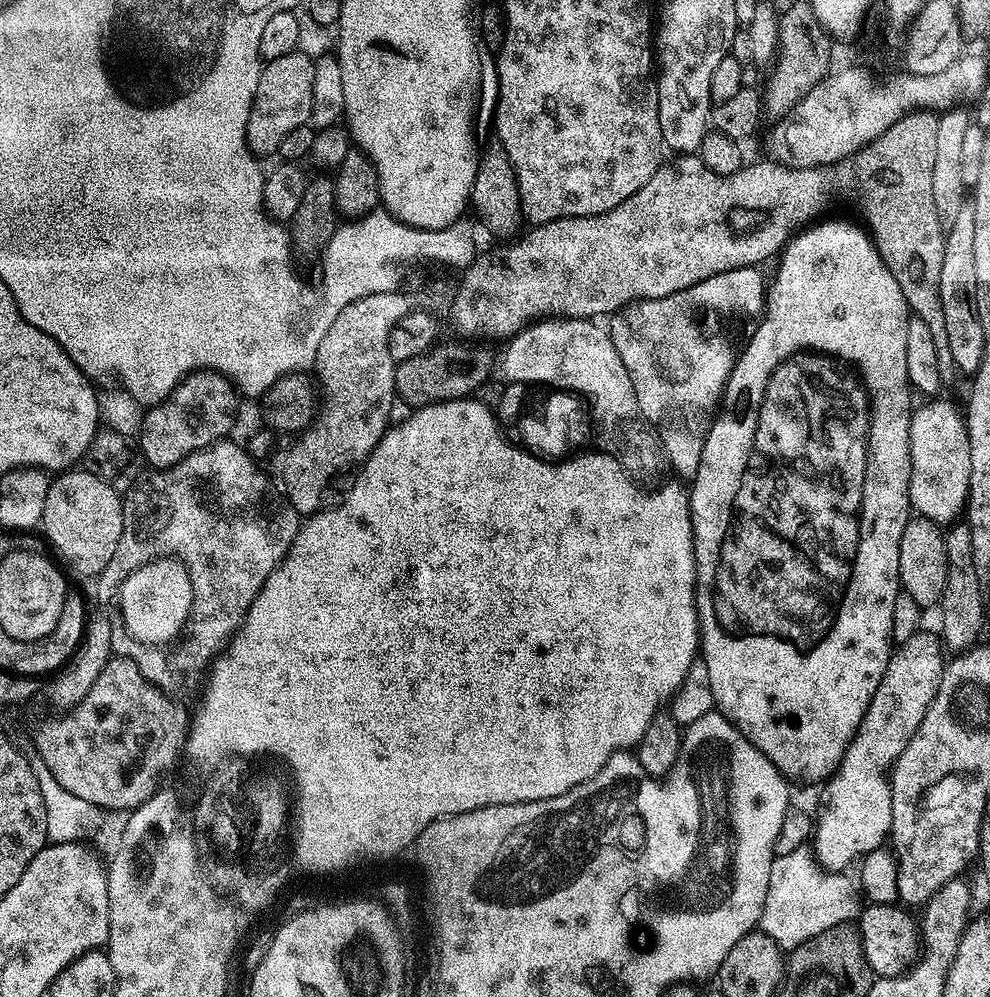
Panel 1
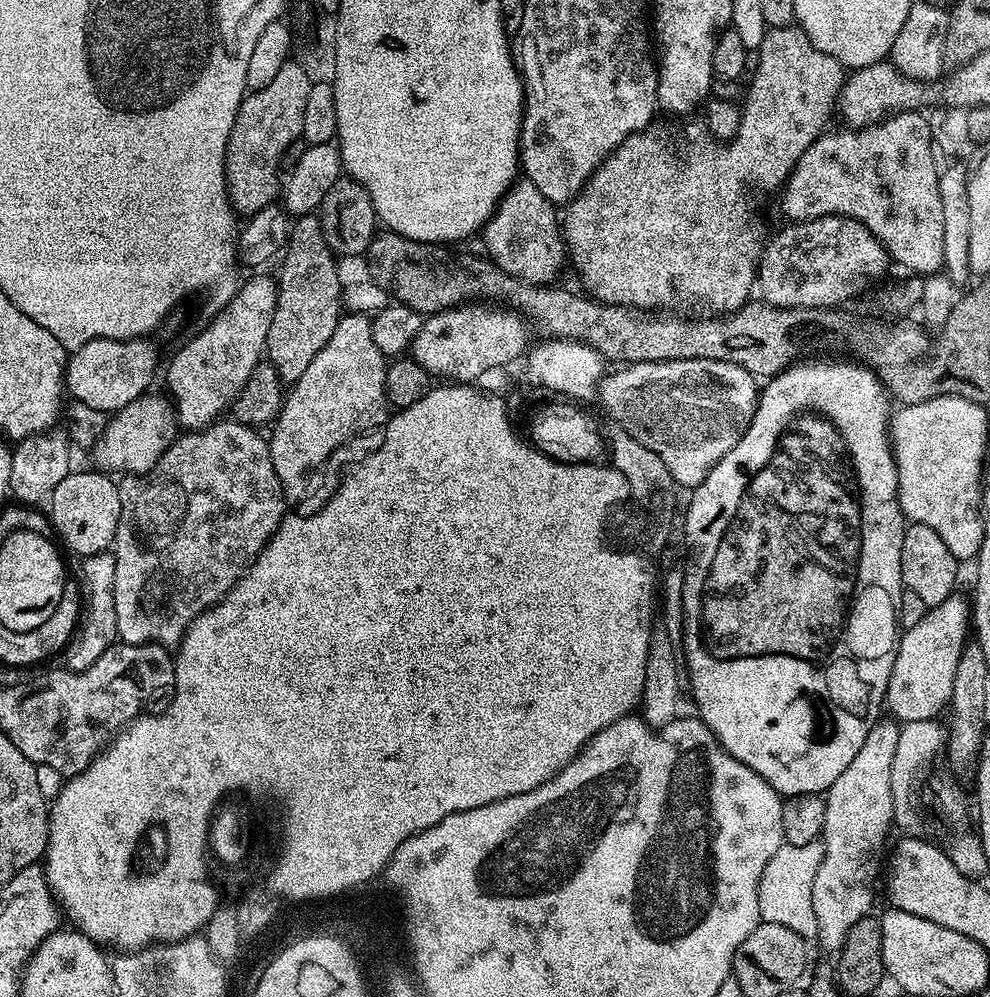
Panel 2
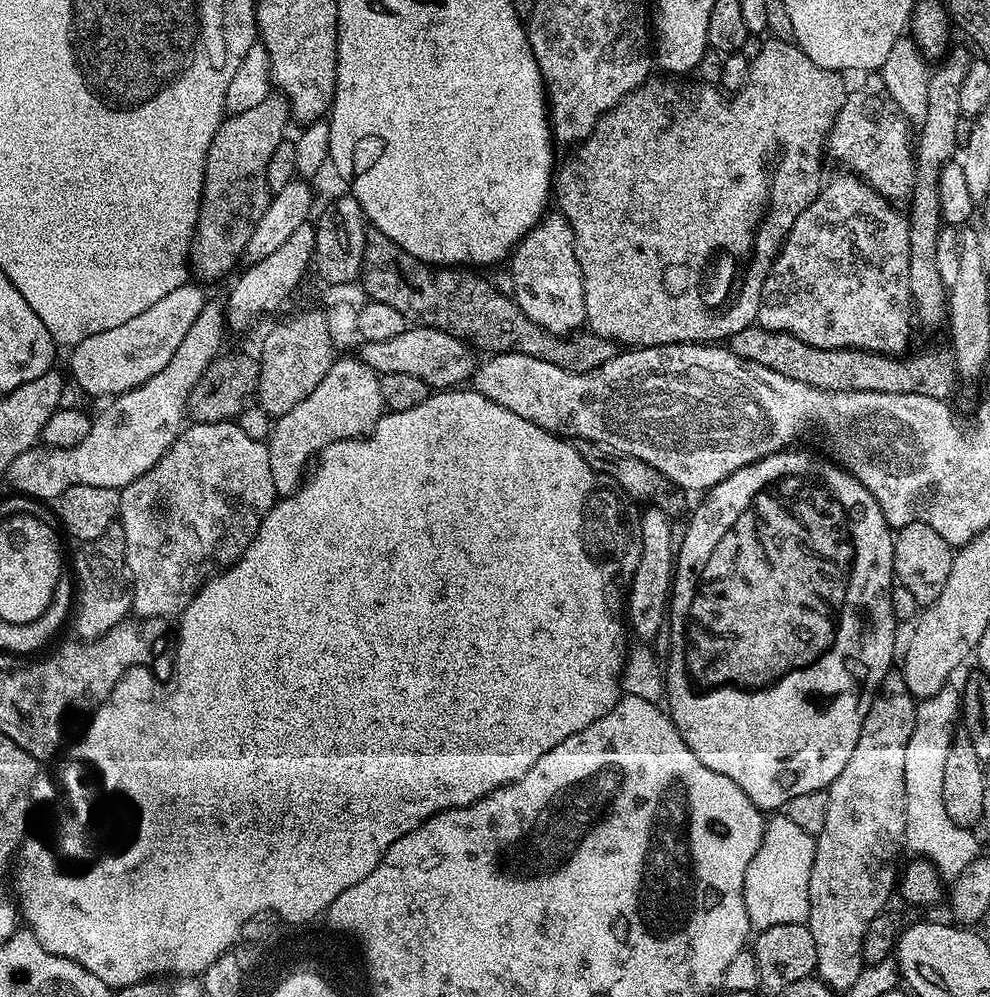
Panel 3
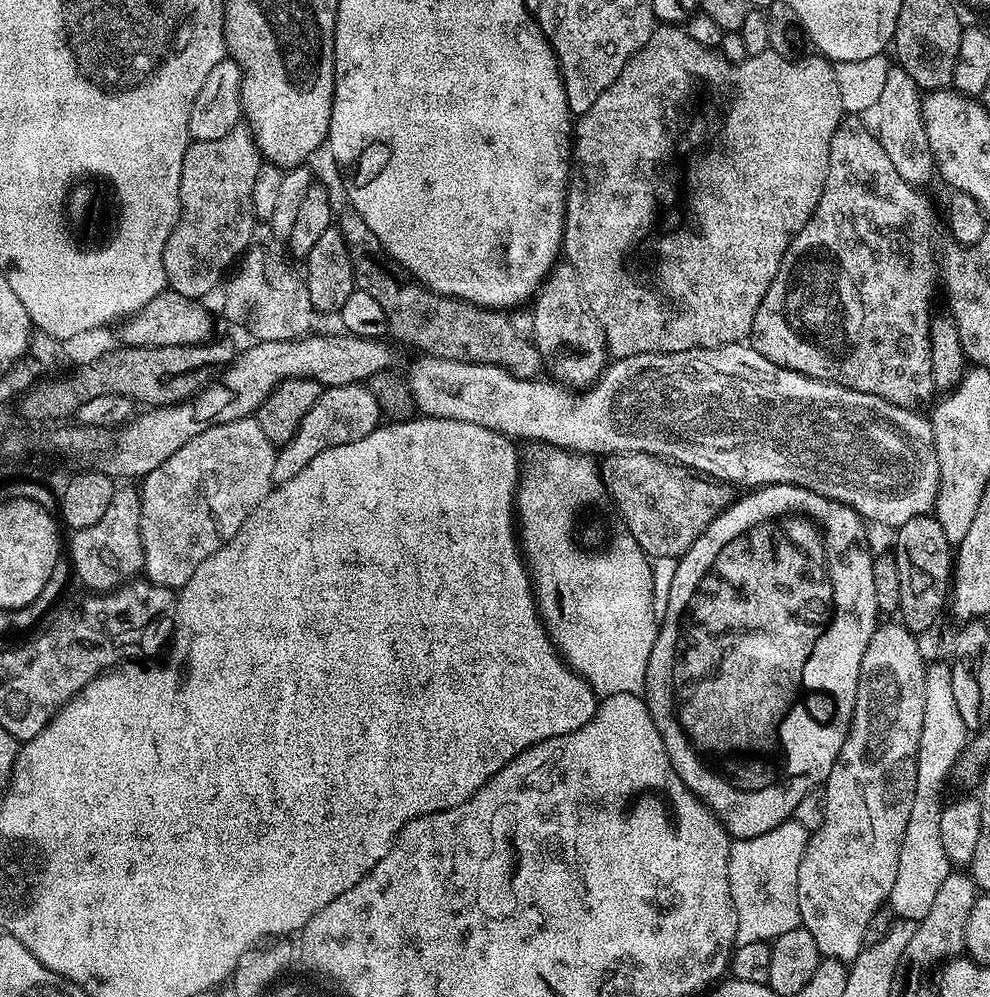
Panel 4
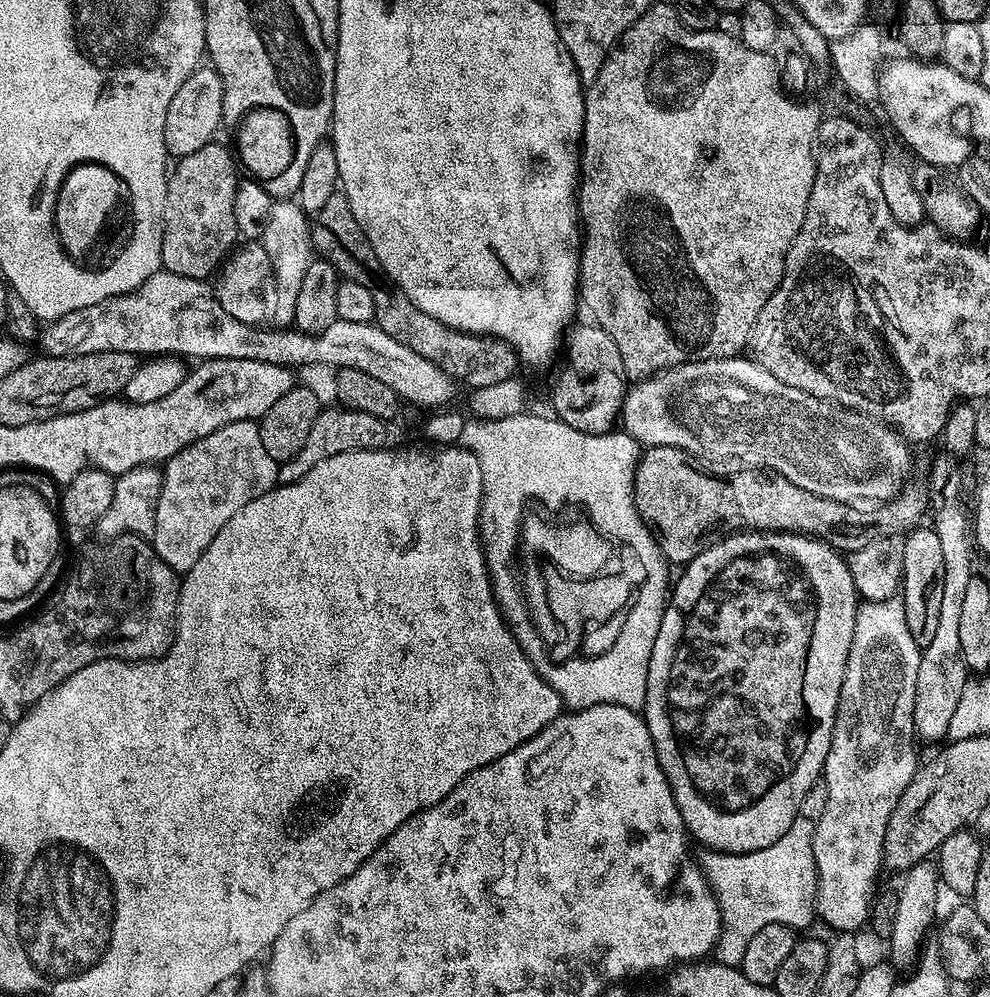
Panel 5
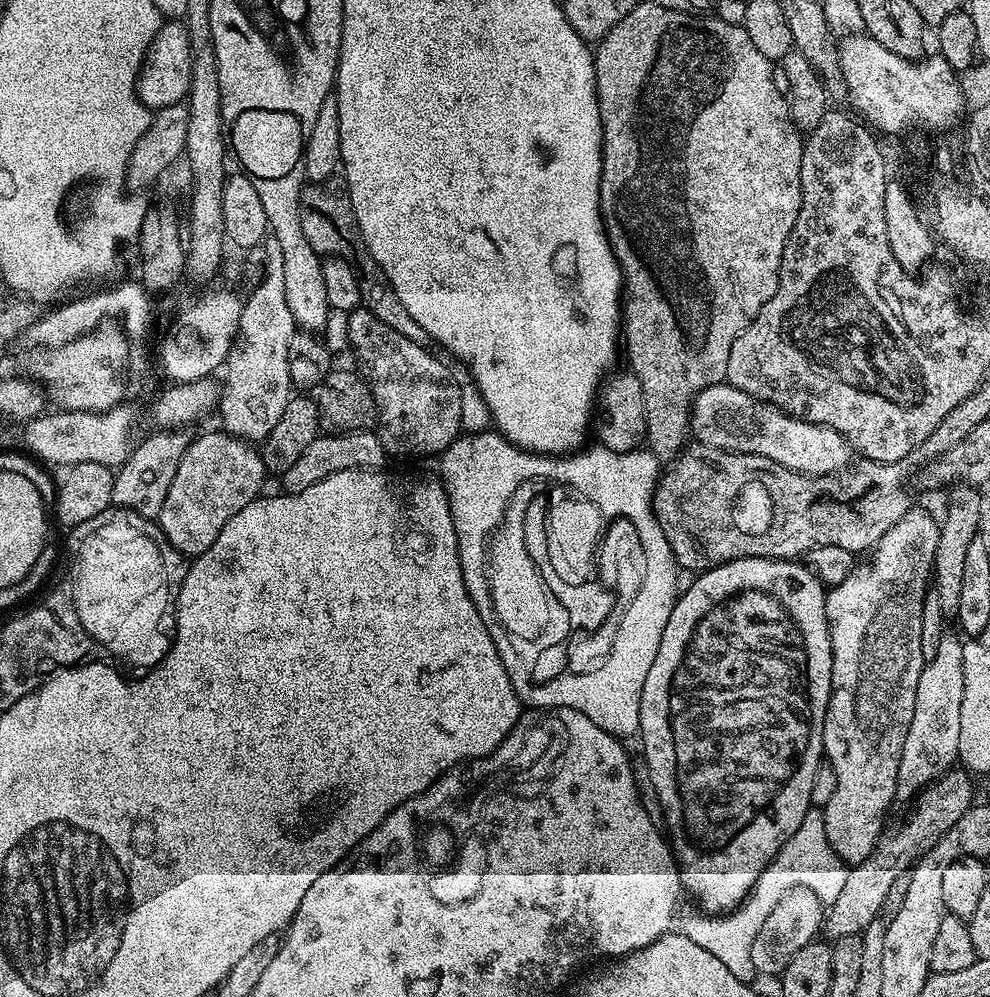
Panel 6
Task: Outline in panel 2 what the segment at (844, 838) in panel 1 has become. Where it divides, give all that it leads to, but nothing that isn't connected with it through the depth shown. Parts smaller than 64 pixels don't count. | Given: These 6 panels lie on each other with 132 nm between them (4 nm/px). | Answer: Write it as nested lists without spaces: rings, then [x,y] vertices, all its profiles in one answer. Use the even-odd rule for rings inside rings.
[[[960,594],[929,608],[918,626],[903,629],[896,646],[894,670],[890,670],[890,682],[884,695],[887,711],[892,711],[889,713],[897,721],[906,724],[937,719],[950,702],[958,658],[962,658],[962,650],[969,640],[970,604]]]

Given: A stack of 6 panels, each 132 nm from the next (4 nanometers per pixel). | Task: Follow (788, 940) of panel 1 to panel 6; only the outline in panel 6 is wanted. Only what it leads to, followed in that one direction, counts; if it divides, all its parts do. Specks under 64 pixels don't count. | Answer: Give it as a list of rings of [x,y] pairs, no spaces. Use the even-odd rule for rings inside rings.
[[[819,807],[809,808],[806,818],[802,818],[802,826],[794,830],[791,838],[782,846],[782,850],[768,864],[766,870],[758,878],[758,882],[748,891],[747,898],[723,914],[699,914],[686,927],[686,935],[698,946],[703,946],[714,954],[714,958],[719,958],[734,974],[734,978],[751,981],[757,975],[754,970],[754,962],[750,962],[750,949],[754,947],[754,934],[762,930],[762,925],[766,923],[766,918],[778,902],[795,888],[805,888],[812,890],[820,899],[820,903],[827,906],[842,894],[846,874],[849,865],[845,864],[836,851],[830,846],[826,838],[826,822],[824,813]]]

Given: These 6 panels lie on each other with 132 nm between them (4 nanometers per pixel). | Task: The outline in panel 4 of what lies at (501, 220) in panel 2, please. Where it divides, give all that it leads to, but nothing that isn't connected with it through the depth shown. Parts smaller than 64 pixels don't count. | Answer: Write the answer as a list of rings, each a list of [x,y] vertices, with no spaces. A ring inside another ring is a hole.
[[[564,262],[553,267],[541,283],[532,306],[530,336],[540,352],[543,371],[555,383],[576,390],[595,384],[609,359],[608,347],[602,326],[584,303],[577,272],[570,264]]]

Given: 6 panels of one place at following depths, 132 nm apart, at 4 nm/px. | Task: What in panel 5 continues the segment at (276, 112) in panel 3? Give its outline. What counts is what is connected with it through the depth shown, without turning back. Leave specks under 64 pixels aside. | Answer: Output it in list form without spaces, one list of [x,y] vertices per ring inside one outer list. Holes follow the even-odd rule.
[[[220,142],[202,146],[202,150],[194,150],[194,154],[179,157],[171,165],[164,207],[163,250],[160,255],[161,265],[167,271],[208,278],[212,271],[215,273],[225,263],[226,257],[233,251],[235,240],[238,240],[234,222],[234,194],[238,183],[236,168],[238,172],[238,160],[233,149],[223,148]]]

